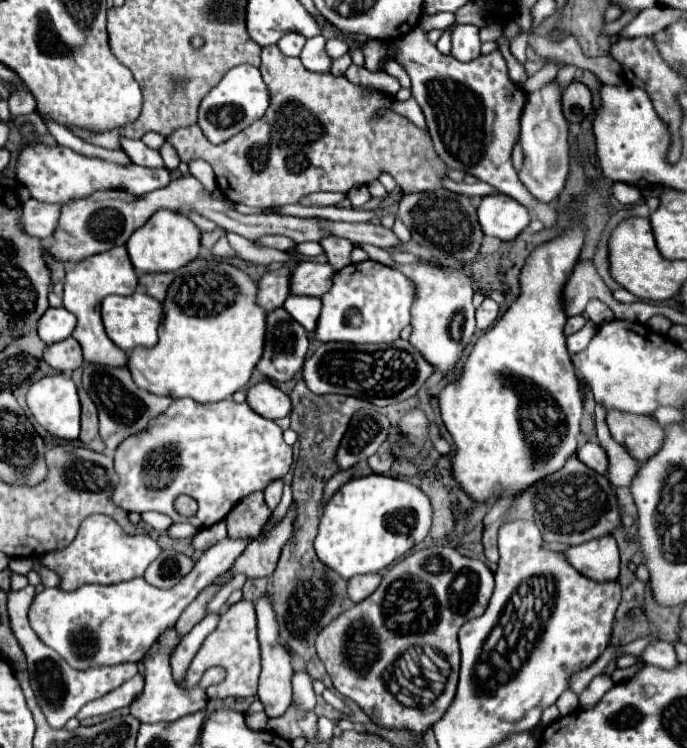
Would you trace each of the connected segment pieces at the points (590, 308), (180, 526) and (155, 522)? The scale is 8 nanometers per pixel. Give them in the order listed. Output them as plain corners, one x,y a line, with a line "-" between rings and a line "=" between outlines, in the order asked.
590,299
590,301
588,301
588,305
586,305
586,315
588,315
588,319
594,321
596,325
614,319
612,309
610,309
606,303
602,303
600,299
=
174,523
166,533
168,533
168,537
190,537
190,535
194,535
194,527
190,525
190,523
=
144,513
142,515
144,523
148,523
154,531
166,531
170,525
172,525
172,519
168,515
162,515
162,513

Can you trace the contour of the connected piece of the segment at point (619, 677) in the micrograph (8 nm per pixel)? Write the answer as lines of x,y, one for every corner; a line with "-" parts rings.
638,661
636,665
632,665
632,667
628,667
628,669
614,669
612,679
614,679
614,683
626,681
626,679
630,679
632,675
636,675
636,673
638,673
642,667
644,667
644,661

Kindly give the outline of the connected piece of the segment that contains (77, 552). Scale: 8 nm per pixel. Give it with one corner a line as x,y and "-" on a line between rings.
90,515
68,547
40,557
40,563
60,577
58,587
62,591
76,591
86,583
114,585
120,581
142,577
146,567
158,557
158,553
160,545
148,533
126,535
114,519
106,515

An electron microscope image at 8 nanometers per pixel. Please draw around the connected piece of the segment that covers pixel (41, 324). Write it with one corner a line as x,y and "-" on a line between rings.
50,307
38,321
38,337
46,345
52,345
70,337
74,327
76,327
76,317
70,311
66,311
64,307
58,309

